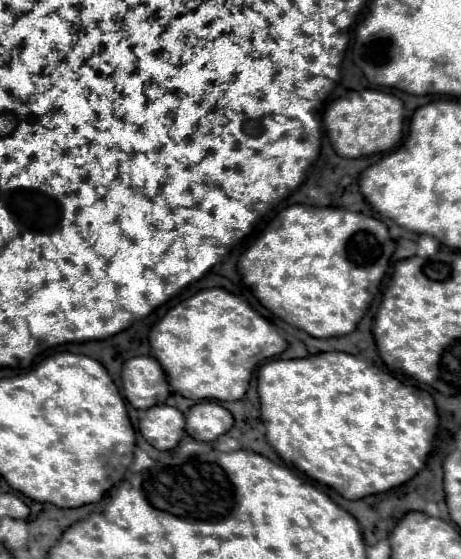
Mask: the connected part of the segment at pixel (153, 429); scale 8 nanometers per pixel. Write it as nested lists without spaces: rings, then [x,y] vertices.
[[[170,405],[150,407],[140,419],[140,433],[152,447],[170,451],[184,435],[184,415]]]

